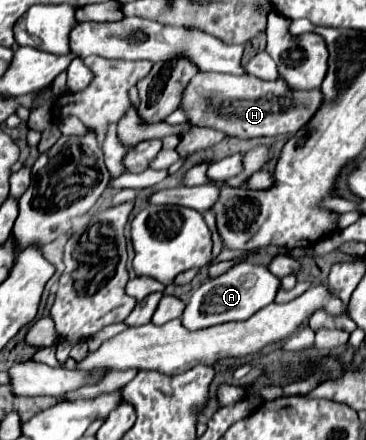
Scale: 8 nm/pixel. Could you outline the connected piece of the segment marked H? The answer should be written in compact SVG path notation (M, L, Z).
M199 72L185 88L181 108L195 126L209 126L237 138L295 134L321 106L321 88L289 90L283 78L265 82L253 76L227 76Z

